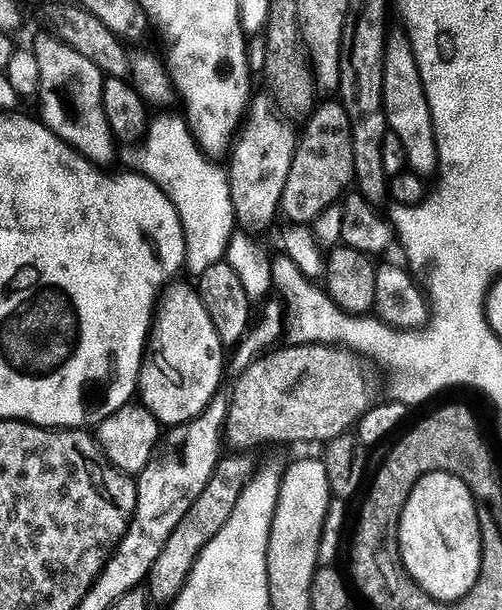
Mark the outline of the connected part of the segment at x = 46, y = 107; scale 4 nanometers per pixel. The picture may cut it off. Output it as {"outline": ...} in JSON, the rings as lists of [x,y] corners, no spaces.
{"outline":[[[43,31],[34,39],[31,50],[39,63],[39,87],[36,96],[39,100],[41,99],[40,121],[55,136],[63,139],[63,143],[71,146],[74,153],[85,157],[92,165],[109,167],[105,165],[111,164],[113,160],[115,162],[118,160],[119,149],[114,145],[114,143],[116,144],[115,136],[105,114],[104,95],[107,86],[105,74],[101,72],[99,67],[95,67],[95,63],[91,63],[91,59],[79,55],[79,51],[73,50],[67,43],[49,31]]]}

